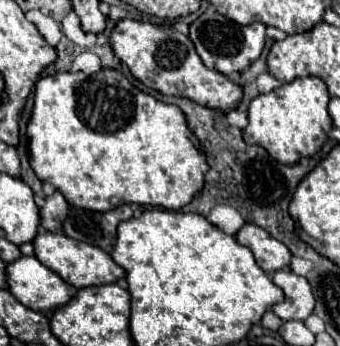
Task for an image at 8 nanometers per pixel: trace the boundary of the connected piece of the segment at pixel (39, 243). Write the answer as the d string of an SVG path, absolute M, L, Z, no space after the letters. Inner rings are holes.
M40 231L34 237L34 251L36 259L52 269L56 275L60 275L68 285L82 289L82 287L92 287L92 285L108 285L108 283L118 283L120 279L126 277L126 271L114 263L114 259L102 251L100 247L94 247L90 243L82 243L76 239L66 237L64 233L50 233L50 231Z

